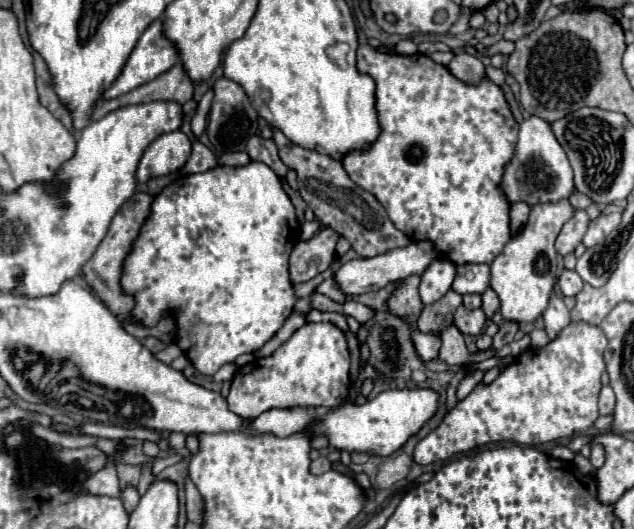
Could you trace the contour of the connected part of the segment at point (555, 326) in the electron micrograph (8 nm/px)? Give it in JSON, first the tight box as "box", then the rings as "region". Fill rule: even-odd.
{"box":[543,294,571,340],"region":[[[557,294],[551,296],[549,308],[543,312],[543,320],[545,320],[545,332],[549,334],[551,340],[571,322],[569,310],[567,310],[567,306],[563,304],[563,300]]]}

